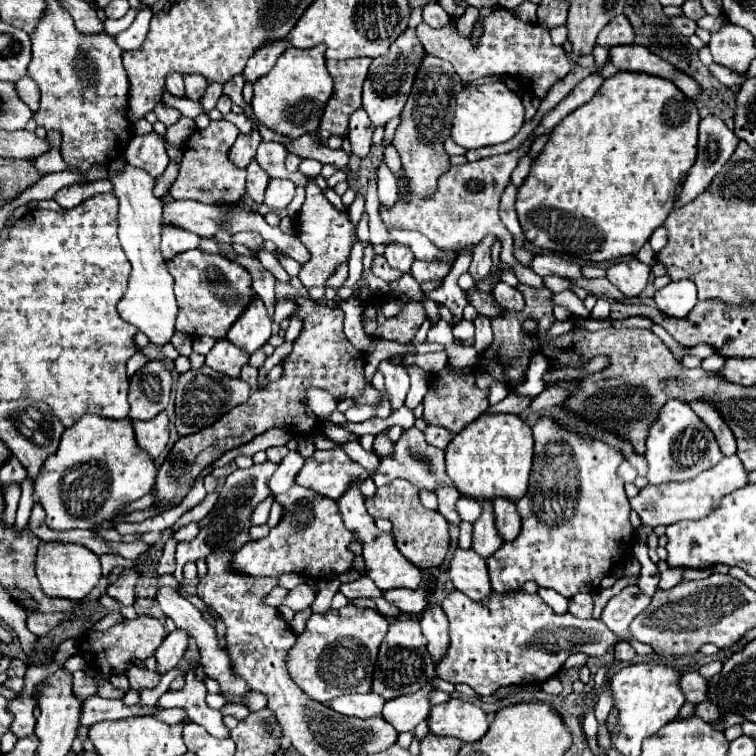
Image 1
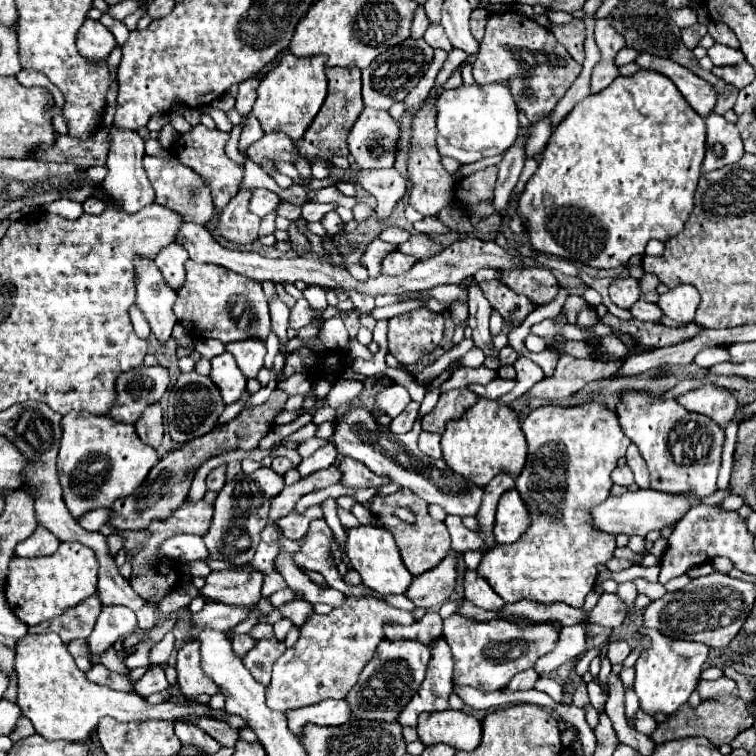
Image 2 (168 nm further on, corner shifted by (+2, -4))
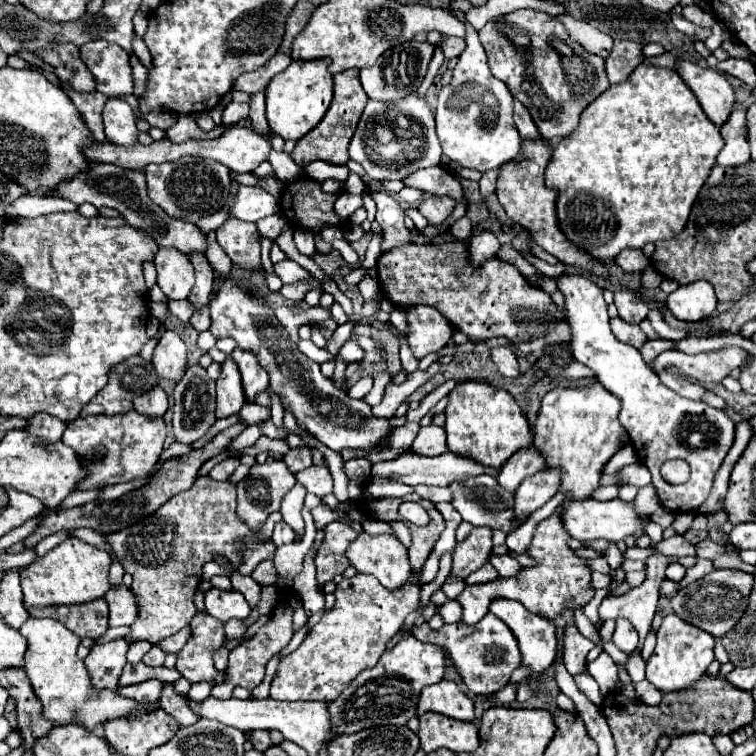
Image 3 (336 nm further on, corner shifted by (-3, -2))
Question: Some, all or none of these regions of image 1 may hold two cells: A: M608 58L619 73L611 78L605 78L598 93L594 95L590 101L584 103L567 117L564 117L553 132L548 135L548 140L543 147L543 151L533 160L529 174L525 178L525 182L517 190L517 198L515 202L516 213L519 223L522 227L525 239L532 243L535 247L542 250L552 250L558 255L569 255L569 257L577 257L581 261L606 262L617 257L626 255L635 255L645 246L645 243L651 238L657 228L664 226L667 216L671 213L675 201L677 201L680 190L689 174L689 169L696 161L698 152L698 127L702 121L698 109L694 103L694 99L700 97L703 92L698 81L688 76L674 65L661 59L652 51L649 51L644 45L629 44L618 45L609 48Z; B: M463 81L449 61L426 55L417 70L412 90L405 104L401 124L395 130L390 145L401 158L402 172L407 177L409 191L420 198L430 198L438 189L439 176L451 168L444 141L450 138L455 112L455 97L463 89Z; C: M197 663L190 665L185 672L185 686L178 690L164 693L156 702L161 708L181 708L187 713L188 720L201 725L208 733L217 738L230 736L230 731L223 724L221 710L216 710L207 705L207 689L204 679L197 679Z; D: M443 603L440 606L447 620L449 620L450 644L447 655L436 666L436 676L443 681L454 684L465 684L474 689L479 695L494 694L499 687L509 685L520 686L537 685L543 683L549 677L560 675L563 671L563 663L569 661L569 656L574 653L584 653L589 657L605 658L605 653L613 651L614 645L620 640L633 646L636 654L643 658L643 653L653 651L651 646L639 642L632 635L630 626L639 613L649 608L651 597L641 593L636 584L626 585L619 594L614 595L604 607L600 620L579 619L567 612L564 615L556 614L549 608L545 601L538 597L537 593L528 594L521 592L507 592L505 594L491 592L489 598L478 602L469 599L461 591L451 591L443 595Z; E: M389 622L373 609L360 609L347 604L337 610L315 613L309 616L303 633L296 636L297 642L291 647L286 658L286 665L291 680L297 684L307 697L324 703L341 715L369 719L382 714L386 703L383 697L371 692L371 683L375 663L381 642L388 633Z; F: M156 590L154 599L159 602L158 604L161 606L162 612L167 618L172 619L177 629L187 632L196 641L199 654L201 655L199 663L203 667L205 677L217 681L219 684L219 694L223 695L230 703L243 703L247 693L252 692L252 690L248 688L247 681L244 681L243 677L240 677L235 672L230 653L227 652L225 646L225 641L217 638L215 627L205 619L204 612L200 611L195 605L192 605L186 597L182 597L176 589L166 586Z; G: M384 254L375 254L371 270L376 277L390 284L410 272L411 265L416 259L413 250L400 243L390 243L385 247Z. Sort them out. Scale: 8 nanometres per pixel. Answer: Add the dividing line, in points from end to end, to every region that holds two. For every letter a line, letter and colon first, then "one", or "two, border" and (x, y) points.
A: two, border (620, 71), (640, 71), (662, 76), (670, 80), (693, 100)
B: one
C: one
D: two, border (599, 620), (610, 630), (620, 639)
E: two, border (370, 692), (339, 695), (326, 704)
F: one
G: two, border (384, 254), (384, 258), (392, 267), (403, 272)

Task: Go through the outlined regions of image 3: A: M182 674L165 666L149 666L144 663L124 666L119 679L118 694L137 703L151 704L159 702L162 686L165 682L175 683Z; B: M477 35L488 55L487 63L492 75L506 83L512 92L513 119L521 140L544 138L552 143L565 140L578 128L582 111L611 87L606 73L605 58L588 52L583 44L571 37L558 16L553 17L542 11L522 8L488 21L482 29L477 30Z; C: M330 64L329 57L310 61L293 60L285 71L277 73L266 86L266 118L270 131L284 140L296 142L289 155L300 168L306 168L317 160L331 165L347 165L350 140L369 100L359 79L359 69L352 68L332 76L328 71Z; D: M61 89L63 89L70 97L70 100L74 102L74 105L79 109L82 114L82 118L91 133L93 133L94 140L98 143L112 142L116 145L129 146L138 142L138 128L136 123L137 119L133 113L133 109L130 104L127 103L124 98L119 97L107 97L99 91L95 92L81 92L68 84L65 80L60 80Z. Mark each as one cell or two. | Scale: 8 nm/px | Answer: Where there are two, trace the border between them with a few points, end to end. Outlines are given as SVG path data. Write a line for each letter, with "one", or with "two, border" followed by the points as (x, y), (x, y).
A: two, border (163, 683), (156, 678), (149, 678), (141, 682), (119, 686)
B: two, border (513, 98), (515, 97), (522, 103), (531, 116), (541, 137)
C: two, border (333, 76), (332, 98), (327, 110), (317, 125), (296, 142)
D: two, border (108, 97), (102, 104), (101, 117), (104, 132), (109, 141)

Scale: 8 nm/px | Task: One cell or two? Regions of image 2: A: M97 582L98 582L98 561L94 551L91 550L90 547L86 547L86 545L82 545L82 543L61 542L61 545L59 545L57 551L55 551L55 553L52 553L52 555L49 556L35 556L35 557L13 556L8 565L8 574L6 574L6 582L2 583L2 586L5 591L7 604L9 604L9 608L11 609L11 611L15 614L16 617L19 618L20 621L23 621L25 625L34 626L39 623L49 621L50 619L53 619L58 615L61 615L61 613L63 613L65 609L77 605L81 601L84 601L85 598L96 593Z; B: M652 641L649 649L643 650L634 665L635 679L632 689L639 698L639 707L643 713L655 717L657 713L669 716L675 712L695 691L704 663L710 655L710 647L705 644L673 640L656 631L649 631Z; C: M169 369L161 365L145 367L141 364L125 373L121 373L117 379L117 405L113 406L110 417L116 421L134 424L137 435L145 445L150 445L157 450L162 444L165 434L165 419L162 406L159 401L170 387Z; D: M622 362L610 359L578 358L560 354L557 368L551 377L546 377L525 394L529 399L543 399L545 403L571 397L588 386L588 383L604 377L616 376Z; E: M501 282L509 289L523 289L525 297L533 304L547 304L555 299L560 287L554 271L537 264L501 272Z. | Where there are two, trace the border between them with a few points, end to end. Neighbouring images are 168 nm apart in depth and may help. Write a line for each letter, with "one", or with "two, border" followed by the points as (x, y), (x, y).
A: one
B: one
C: two, border (158, 403), (152, 404), (133, 423)
D: one
E: one

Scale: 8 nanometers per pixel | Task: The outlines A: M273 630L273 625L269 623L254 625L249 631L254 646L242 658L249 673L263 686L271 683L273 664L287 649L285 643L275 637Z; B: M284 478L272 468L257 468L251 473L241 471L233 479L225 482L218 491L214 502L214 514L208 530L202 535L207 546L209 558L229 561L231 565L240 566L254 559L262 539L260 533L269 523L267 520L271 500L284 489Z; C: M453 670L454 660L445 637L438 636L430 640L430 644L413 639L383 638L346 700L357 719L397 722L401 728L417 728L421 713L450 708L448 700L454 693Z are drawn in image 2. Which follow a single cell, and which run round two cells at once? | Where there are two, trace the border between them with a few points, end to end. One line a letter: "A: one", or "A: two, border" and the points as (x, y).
A: one
B: one
C: two, border (428, 644), (429, 660), (423, 680), (419, 688), (397, 714), (396, 721)

